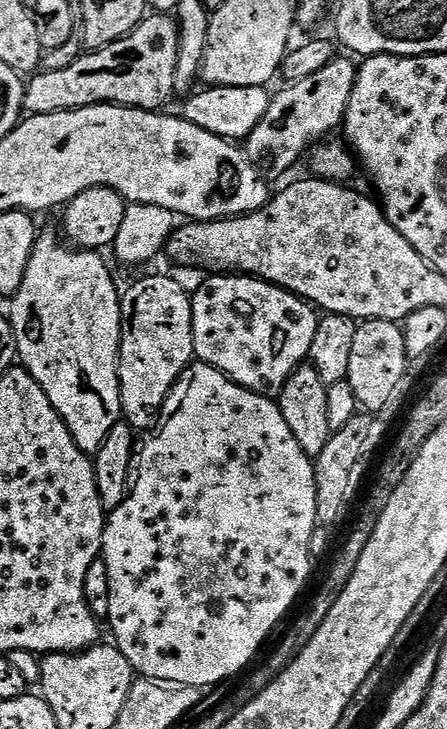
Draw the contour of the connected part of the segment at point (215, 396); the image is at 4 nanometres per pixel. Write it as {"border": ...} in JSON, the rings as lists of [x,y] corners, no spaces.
{"border":[[[203,362],[193,363],[190,376],[191,372],[192,381],[183,385],[184,393],[176,404],[176,413],[164,425],[161,423],[155,430],[149,431],[145,435],[149,436],[145,440],[143,437],[139,445],[138,471],[134,483],[124,501],[107,513],[104,522],[102,558],[106,562],[106,574],[110,574],[112,595],[106,624],[112,627],[111,639],[115,647],[120,649],[132,669],[146,680],[167,682],[172,686],[198,686],[208,690],[211,684],[220,684],[238,675],[255,658],[264,639],[279,626],[280,619],[291,610],[292,603],[308,584],[308,575],[312,572],[312,535],[318,529],[316,470],[302,446],[298,446],[298,438],[294,438],[290,426],[286,426],[280,405],[271,395],[243,388],[225,372]]]}

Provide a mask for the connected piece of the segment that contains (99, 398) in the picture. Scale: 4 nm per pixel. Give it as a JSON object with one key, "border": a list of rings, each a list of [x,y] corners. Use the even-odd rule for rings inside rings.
{"border":[[[44,231],[37,235],[21,285],[10,300],[10,319],[16,335],[19,363],[42,386],[46,398],[50,398],[56,413],[71,430],[76,445],[82,451],[94,454],[102,446],[106,434],[122,420],[118,378],[122,292],[119,287],[116,289],[112,272],[99,251],[77,250],[57,236]]]}

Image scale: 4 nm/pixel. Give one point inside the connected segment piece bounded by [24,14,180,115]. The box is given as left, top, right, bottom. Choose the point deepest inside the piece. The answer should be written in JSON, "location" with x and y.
{"location":[137,71]}

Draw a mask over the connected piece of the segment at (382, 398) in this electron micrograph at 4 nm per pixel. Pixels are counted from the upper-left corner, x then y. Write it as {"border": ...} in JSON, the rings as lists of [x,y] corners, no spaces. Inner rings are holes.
{"border":[[[366,320],[354,334],[354,350],[350,350],[350,370],[346,379],[356,395],[357,405],[384,408],[388,399],[400,388],[408,372],[410,357],[404,341],[403,327],[395,320]]]}

